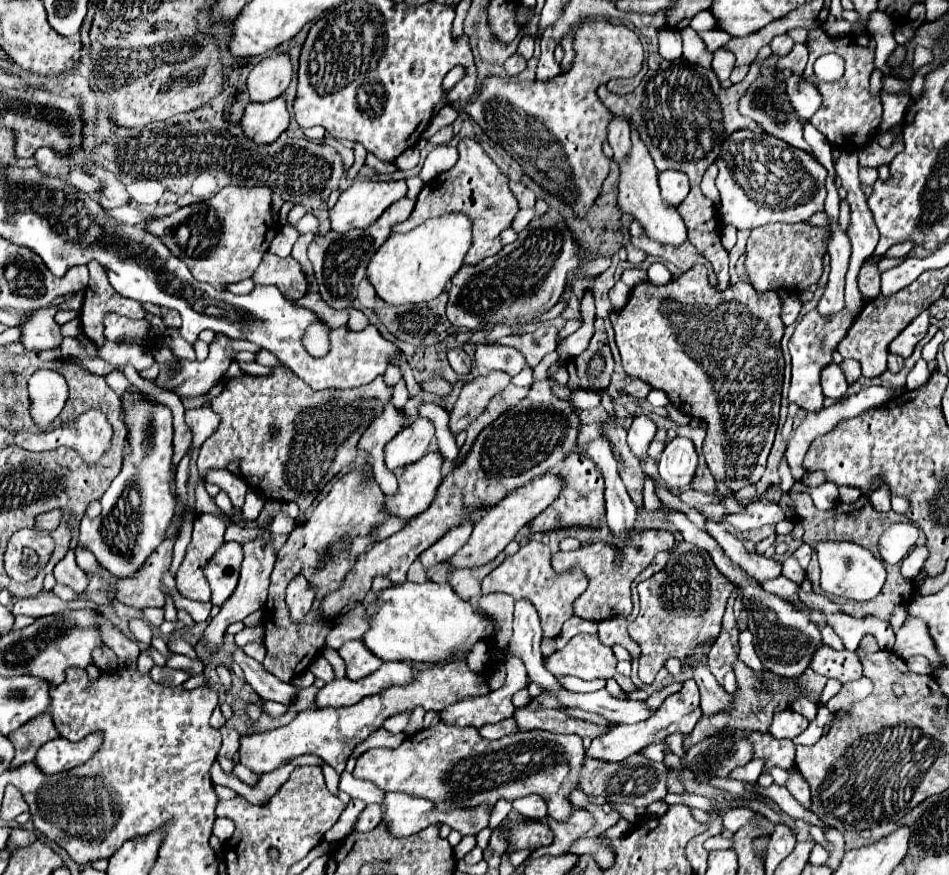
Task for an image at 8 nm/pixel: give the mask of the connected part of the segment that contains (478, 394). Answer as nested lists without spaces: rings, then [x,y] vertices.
[[[488,371],[488,375],[478,375],[474,377],[470,383],[466,383],[460,391],[460,397],[454,405],[454,409],[450,411],[450,429],[452,433],[460,433],[462,429],[468,427],[470,421],[474,421],[474,417],[478,417],[486,405],[488,399],[502,391],[508,383],[510,383],[510,375],[502,373],[502,371]]]

